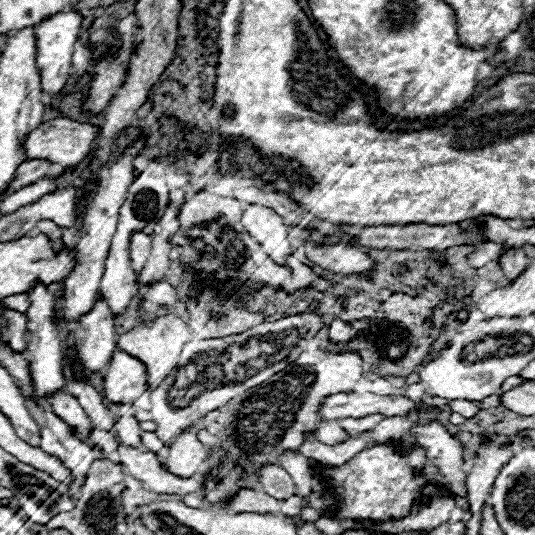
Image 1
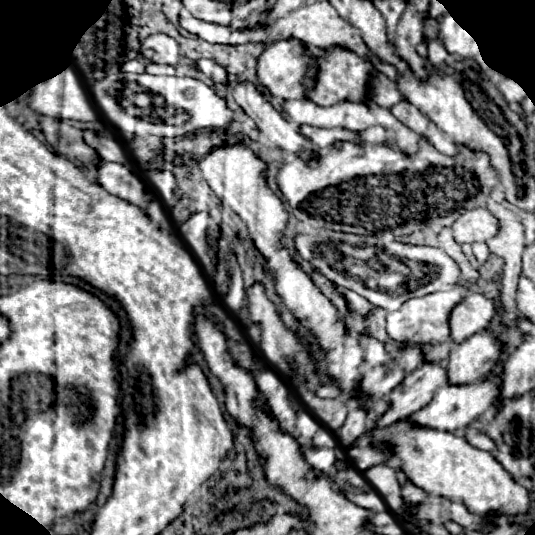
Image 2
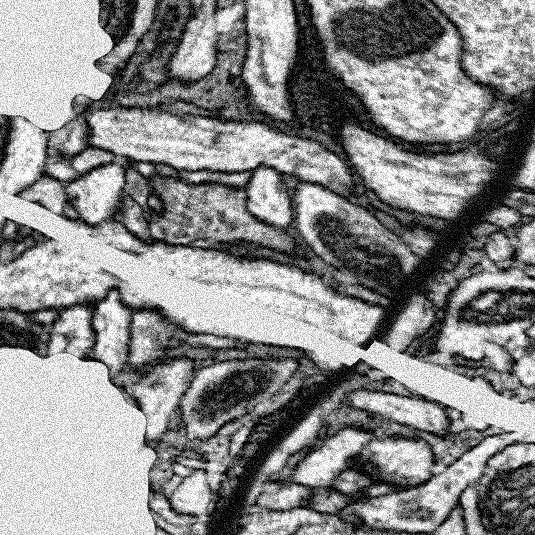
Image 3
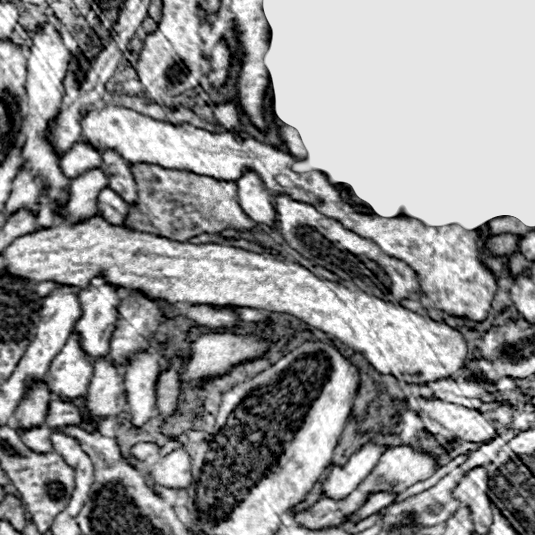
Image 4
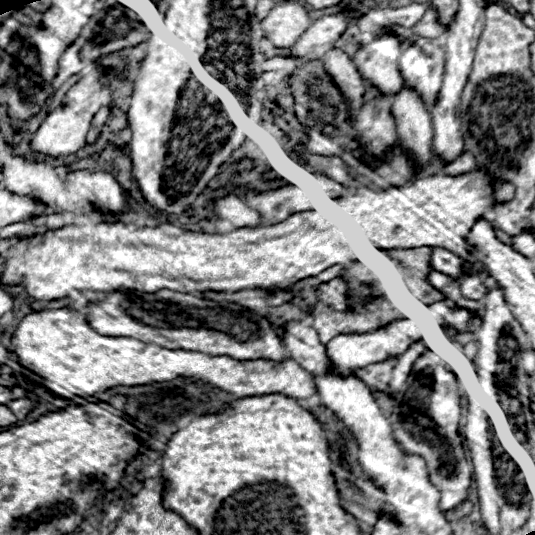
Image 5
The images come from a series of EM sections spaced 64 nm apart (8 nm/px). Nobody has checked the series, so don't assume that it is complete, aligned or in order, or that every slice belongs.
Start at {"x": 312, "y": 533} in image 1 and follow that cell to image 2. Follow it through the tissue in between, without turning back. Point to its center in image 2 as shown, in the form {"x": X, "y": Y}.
{"x": 409, "y": 34}

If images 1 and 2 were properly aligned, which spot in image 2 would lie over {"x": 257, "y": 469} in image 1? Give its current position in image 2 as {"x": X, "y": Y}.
{"x": 420, "y": 170}

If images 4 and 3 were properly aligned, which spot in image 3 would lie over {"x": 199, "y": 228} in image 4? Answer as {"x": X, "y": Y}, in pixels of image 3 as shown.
{"x": 204, "y": 231}

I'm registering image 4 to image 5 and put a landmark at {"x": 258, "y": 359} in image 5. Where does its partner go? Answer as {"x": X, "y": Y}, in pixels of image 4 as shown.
{"x": 297, "y": 198}

